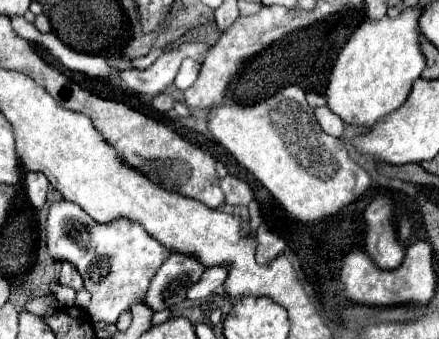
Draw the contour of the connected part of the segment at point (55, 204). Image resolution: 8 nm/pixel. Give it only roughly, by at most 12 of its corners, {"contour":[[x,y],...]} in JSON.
{"contour":[[48,201],[46,247],[92,321],[142,303],[170,249],[136,221]]}

